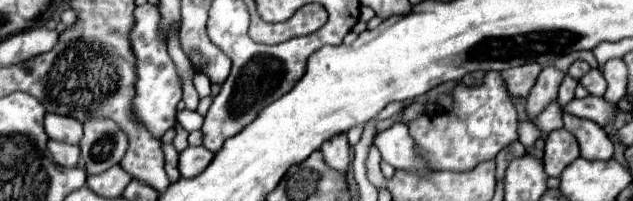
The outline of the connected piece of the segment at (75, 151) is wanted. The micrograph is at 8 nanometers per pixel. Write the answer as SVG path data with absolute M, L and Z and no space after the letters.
M48 141L48 149L60 167L76 167L78 165L78 159L80 159L80 147L78 145Z

